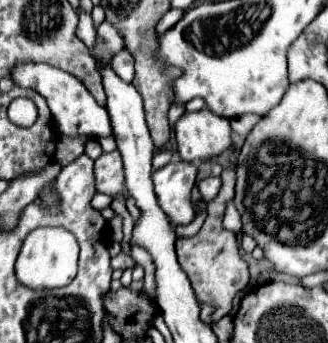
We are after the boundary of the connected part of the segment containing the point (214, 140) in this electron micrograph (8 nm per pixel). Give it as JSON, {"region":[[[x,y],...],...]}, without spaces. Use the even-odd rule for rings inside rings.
{"region":[[[203,108],[199,112],[185,112],[173,126],[177,138],[177,150],[181,160],[185,162],[201,162],[213,156],[223,154],[231,146],[231,124],[227,118],[213,114],[211,110]]]}

